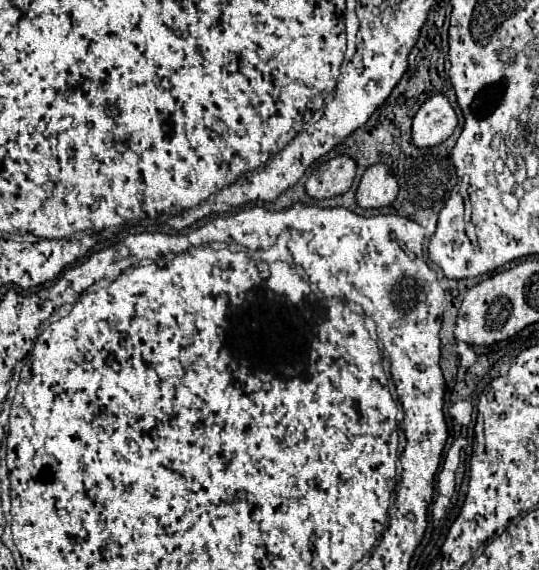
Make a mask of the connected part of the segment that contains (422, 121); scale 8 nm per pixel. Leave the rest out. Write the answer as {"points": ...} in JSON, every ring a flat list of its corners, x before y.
{"points":[[435,94,423,102,413,118,411,138,419,148,429,148,445,142,457,126,457,114,443,94]]}

